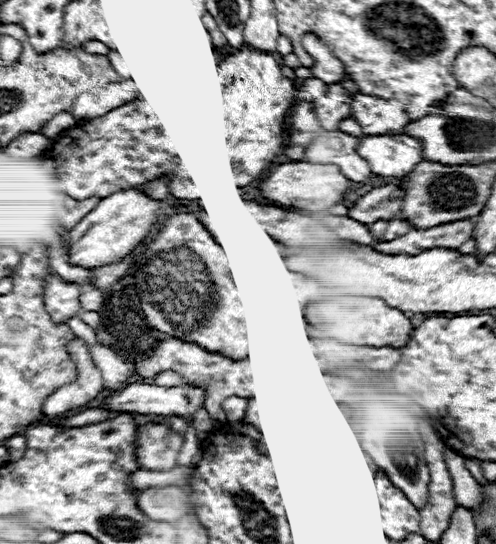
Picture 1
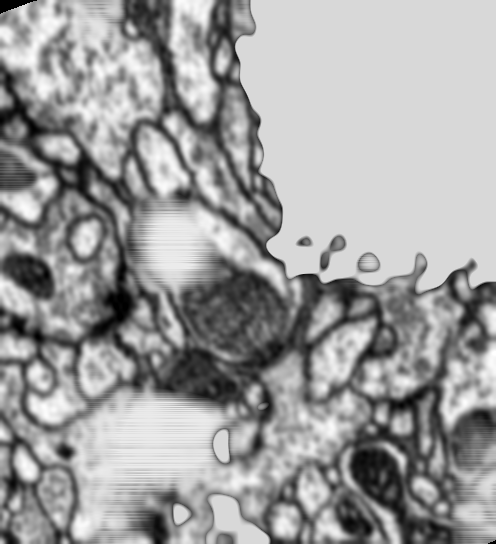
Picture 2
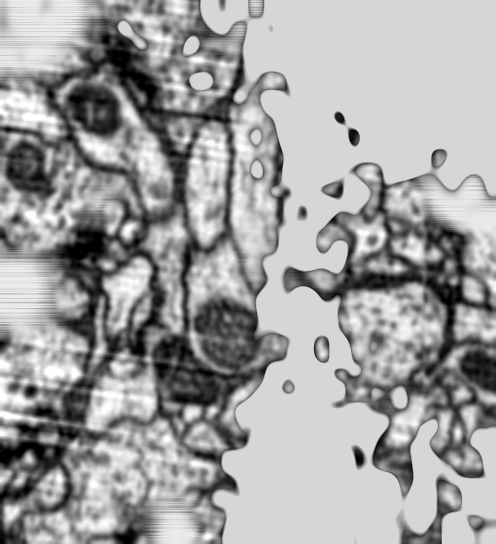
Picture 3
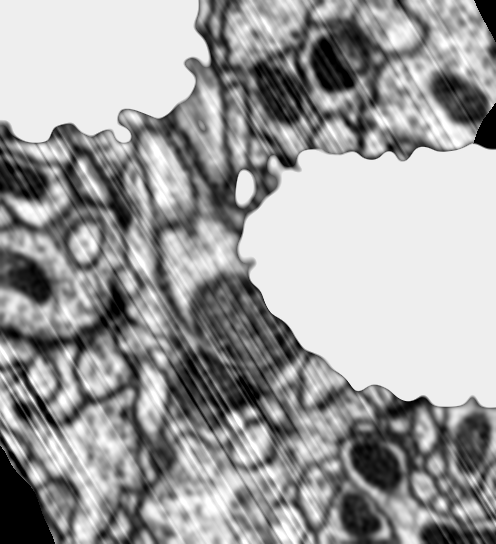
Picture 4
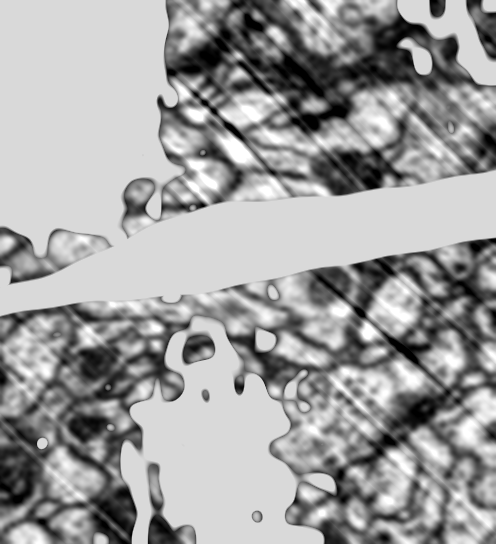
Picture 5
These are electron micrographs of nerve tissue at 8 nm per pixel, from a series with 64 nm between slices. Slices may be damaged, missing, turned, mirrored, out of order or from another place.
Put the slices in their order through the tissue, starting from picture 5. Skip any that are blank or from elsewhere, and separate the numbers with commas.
5, 3, 1, 4, 2

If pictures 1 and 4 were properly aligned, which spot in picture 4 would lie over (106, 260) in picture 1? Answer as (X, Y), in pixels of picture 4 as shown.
(291, 392)

